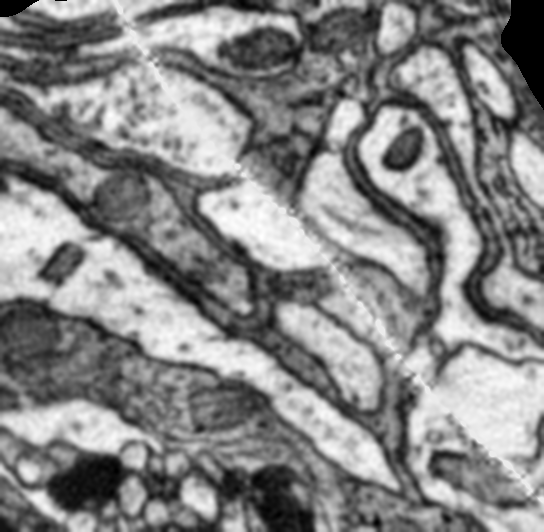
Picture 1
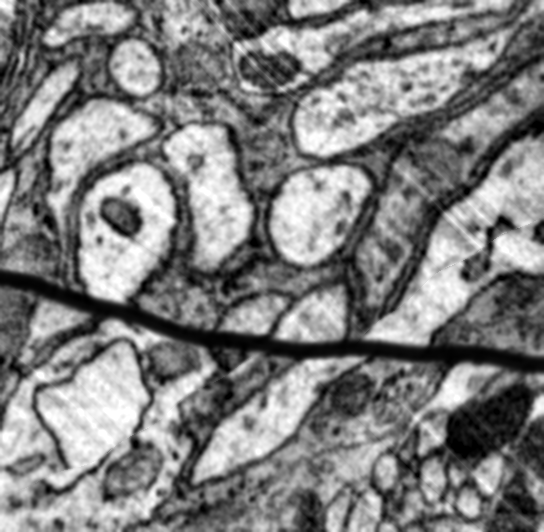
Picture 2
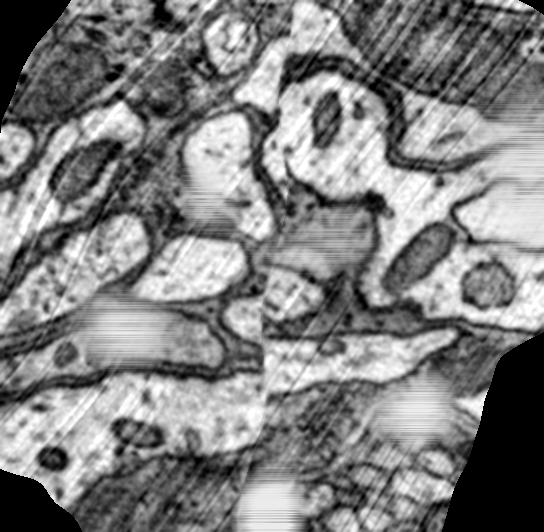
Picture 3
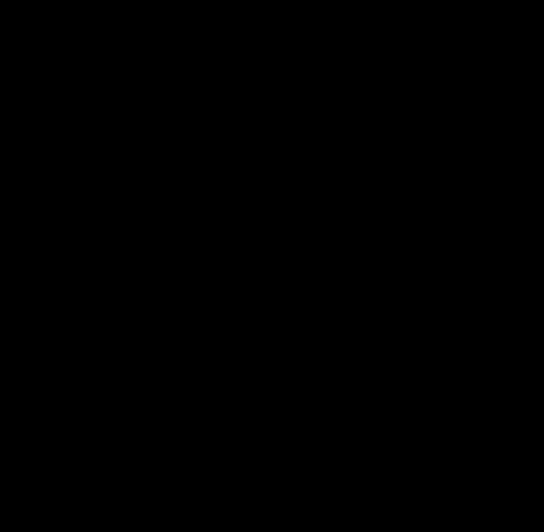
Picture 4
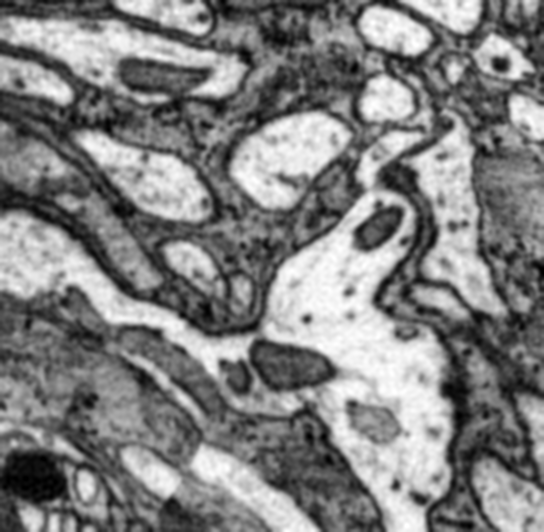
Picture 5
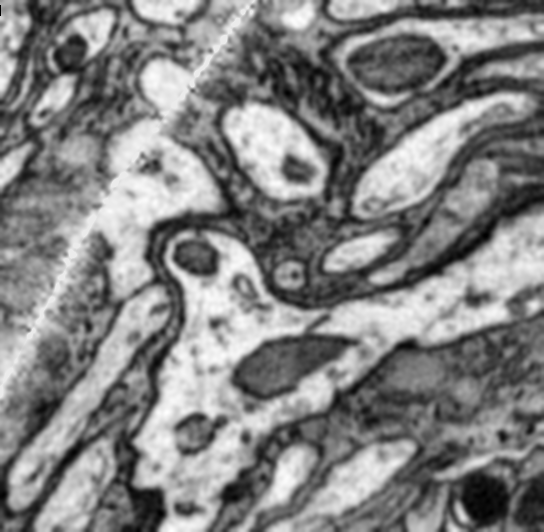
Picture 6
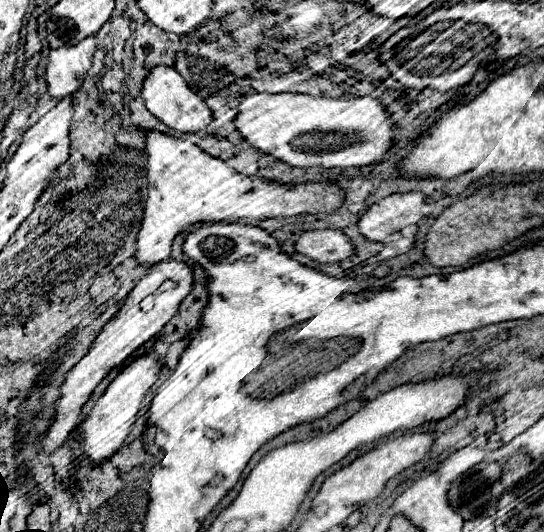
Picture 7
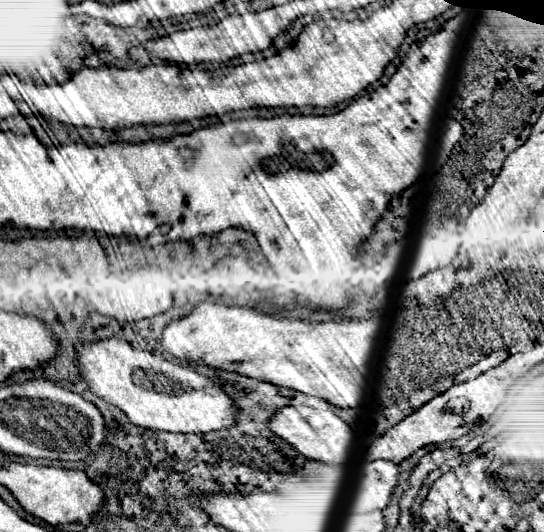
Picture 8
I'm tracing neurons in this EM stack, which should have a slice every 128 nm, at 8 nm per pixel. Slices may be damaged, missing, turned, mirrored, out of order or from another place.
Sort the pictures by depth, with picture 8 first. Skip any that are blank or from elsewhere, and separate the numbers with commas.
8, 7, 6, 5, 3, 2, 1

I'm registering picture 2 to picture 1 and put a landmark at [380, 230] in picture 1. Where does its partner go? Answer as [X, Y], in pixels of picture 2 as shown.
[154, 275]

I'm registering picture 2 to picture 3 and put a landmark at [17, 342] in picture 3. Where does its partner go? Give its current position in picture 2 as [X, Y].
[495, 89]

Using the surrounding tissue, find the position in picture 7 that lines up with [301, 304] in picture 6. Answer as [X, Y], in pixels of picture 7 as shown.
[327, 283]

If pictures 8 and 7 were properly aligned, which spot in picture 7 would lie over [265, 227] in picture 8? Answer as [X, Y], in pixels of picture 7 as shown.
[331, 281]

